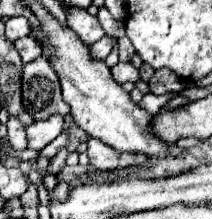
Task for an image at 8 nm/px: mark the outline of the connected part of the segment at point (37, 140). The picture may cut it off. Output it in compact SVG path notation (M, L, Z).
M50 116L46 122L34 122L26 128L28 132L28 148L42 150L46 144L50 144L64 126L64 116Z

